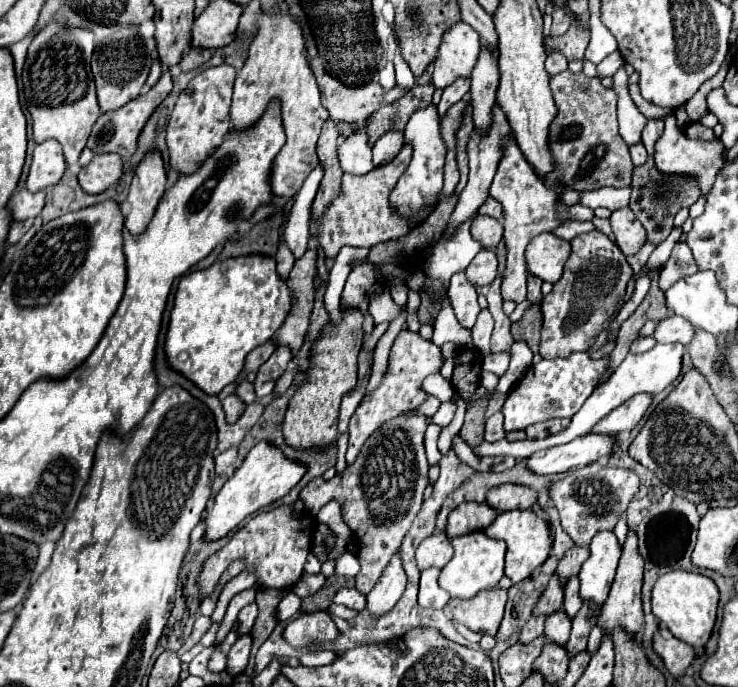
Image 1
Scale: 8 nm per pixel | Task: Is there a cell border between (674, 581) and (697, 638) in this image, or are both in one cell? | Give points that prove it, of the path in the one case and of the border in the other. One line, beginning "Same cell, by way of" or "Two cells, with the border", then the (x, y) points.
Same cell, by way of (681, 612)

